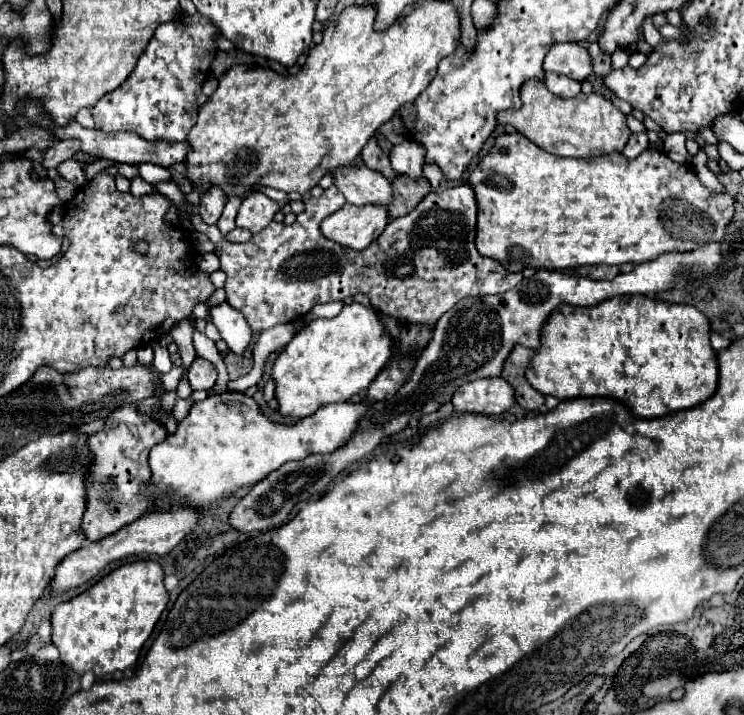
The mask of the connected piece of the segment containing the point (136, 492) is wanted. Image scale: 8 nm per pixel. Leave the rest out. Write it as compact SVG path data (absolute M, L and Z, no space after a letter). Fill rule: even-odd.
M137 404L121 406L105 418L103 430L89 436L87 450L89 458L93 458L89 472L85 474L85 490L87 490L87 508L83 514L83 534L87 540L95 542L105 536L115 534L129 522L143 516L151 502L145 500L143 492L149 484L151 470L147 464L149 450L167 438L165 426L149 416L139 414Z

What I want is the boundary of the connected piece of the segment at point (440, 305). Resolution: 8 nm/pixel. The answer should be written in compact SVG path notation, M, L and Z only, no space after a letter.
M331 186L325 190L321 198L305 200L305 212L297 216L295 224L277 224L271 222L259 234L253 234L249 242L237 244L223 238L217 226L205 226L199 214L199 192L185 194L185 202L191 202L191 224L197 232L203 232L215 244L215 254L221 260L221 270L227 274L223 290L227 292L227 304L243 312L251 330L259 334L261 330L273 328L277 324L293 322L305 316L315 304L325 304L333 300L345 300L355 294L365 294L375 310L397 318L401 324L423 324L427 328L435 328L437 320L449 312L461 298L467 296L487 296L487 294L503 294L517 286L523 280L521 272L507 272L497 260L485 258L475 248L475 224L477 224L477 200L471 186L455 186L443 192L431 192L419 206L393 222L387 224L383 234L371 242L367 250L349 250L337 246L327 240L319 232L319 224L329 214L337 212L339 206L345 204L345 196Z

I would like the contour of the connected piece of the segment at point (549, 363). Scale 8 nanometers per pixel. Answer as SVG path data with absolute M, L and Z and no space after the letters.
M611 298L597 306L559 306L541 332L541 348L525 376L545 396L559 400L613 398L623 402L633 416L661 418L669 412L689 410L711 398L719 382L717 352L709 342L711 324L703 312L685 304L669 304L645 298Z

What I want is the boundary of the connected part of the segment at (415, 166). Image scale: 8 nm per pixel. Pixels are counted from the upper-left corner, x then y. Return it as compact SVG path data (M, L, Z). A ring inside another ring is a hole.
M405 140L401 144L395 144L391 154L391 168L397 174L405 174L413 180L419 180L423 176L423 164L425 164L425 150L421 144L413 140Z

